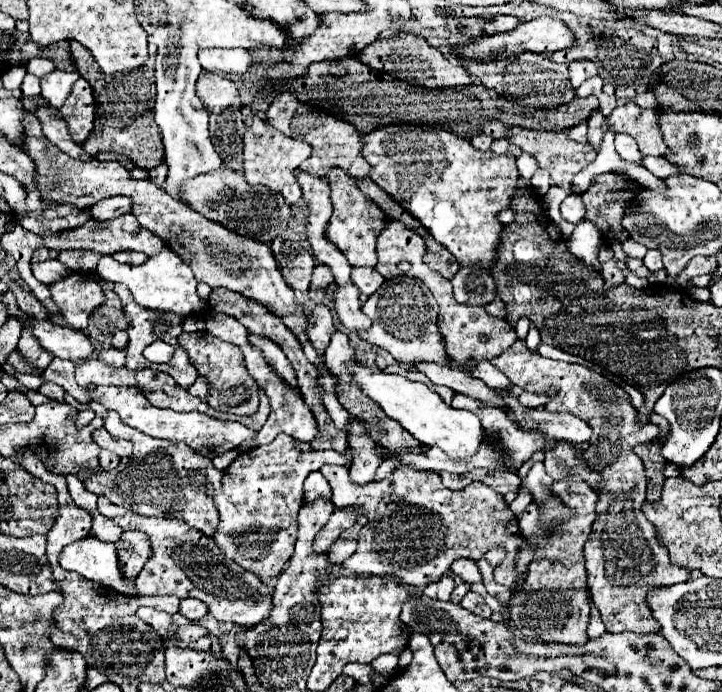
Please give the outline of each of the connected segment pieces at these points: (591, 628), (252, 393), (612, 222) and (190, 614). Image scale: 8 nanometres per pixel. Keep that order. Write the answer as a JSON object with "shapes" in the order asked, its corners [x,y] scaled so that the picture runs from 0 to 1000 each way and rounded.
{"shapes":[[[[820,874],[817,903],[814,903],[814,921],[817,921],[817,923],[823,923],[823,921],[831,921],[831,918],[837,918],[837,915],[839,915],[839,906],[837,906],[837,900],[834,900],[834,895],[831,895],[828,880]]],[[[271,478],[271,481],[252,481],[249,499],[260,507],[269,530],[274,539],[288,545],[291,565],[288,565],[288,585],[299,594],[324,597],[324,600],[349,600],[357,591],[357,553],[341,536],[335,507],[321,496],[307,496],[307,490],[294,487],[291,481]]],[[[837,250],[820,259],[814,276],[806,279],[812,296],[812,316],[820,319],[842,348],[864,351],[873,337],[861,328],[861,316],[873,293],[884,288],[889,270],[861,256],[859,250]]],[[[260,863],[260,866],[249,868],[249,886],[263,897],[274,897],[288,886],[288,877],[285,877],[285,871]]]]}

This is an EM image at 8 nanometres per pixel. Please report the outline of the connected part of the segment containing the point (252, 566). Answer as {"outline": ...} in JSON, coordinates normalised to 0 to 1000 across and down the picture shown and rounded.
{"outline":[[[388,626],[377,640],[338,652],[327,660],[327,666],[310,681],[310,692],[307,692],[307,710],[302,710],[302,715],[296,718],[296,730],[305,741],[305,756],[302,756],[302,767],[296,773],[296,782],[302,785],[302,790],[307,790],[307,796],[324,808],[332,819],[338,819],[341,825],[352,825],[352,831],[357,831],[360,837],[366,834],[380,834],[388,831],[393,814],[402,808],[404,796],[407,796],[407,785],[410,785],[410,747],[413,738],[418,733],[418,718],[413,718],[413,712],[418,712],[418,698],[427,689],[427,684],[440,681],[446,672],[452,669],[463,669],[463,672],[485,672],[488,660],[482,658],[468,658],[465,652],[413,652],[407,646],[407,634],[396,626]]]}

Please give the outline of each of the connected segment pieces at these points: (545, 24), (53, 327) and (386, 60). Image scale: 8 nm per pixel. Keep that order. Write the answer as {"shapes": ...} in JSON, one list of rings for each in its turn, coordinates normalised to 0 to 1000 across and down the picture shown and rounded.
{"shapes":[[[[748,25],[748,27],[737,27],[737,30],[729,30],[729,33],[720,33],[715,42],[709,45],[701,45],[701,48],[687,48],[687,51],[679,51],[679,53],[668,53],[668,56],[659,56],[659,59],[651,59],[645,62],[640,71],[634,71],[634,77],[640,82],[654,82],[654,85],[662,85],[662,88],[673,88],[673,85],[698,85],[698,82],[706,82],[712,77],[723,77],[723,74],[740,74],[740,77],[751,77],[751,79],[762,79],[767,74],[776,74],[776,71],[787,71],[795,65],[795,45],[776,27],[770,25]]],[[[69,464],[50,467],[47,470],[47,487],[75,516],[94,519],[105,527],[116,525],[130,510],[130,499],[116,478],[105,478],[105,475],[97,475],[97,473],[83,473],[83,470],[69,467]]],[[[551,48],[540,56],[521,56],[504,74],[496,77],[496,85],[521,103],[532,103],[532,105],[540,105],[571,123],[584,123],[584,126],[596,126],[596,129],[651,120],[651,108],[645,105],[643,97],[626,94],[609,71],[593,65],[593,59],[587,53],[571,51],[571,48]]]]}

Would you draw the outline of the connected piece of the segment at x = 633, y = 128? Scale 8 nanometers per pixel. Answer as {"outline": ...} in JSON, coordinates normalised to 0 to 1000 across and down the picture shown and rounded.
{"outline":[[[878,146],[859,152],[842,169],[842,181],[853,192],[870,192],[881,201],[889,224],[925,224],[925,210],[920,207],[917,189],[911,184],[911,158],[889,158]]]}

